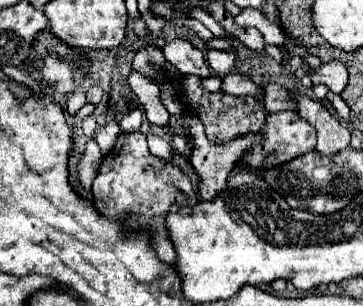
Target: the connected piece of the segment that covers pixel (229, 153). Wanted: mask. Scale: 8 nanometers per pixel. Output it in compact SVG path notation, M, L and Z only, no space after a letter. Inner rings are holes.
M185 112L183 114L185 120L189 122L189 130L191 130L191 138L193 138L193 152L191 152L191 164L195 168L195 172L199 174L201 182L199 182L199 194L203 200L215 200L221 190L225 190L225 184L227 184L227 176L229 172L233 170L235 162L241 158L241 154L245 150L249 150L253 144L257 144L255 140L255 134L249 134L249 136L243 136L243 138L237 138L233 142L227 142L227 144L215 144L215 142L209 142L203 134L203 122L195 116L195 112Z

